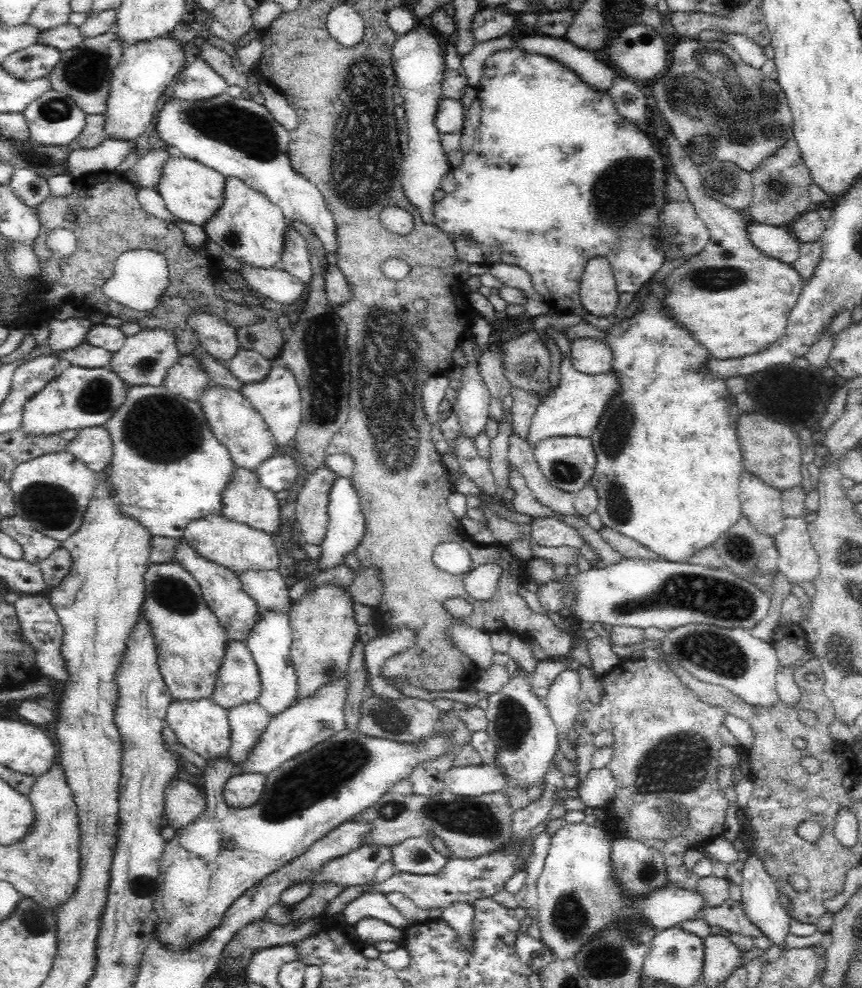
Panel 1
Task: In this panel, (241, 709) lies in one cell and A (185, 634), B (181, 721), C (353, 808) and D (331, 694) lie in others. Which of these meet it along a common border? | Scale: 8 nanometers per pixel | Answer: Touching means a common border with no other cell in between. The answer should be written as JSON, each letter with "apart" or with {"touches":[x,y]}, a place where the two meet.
{"A":"apart","B":{"touches":[229,732]},"C":{"touches":[230,758]},"D":{"touches":[255,742]}}

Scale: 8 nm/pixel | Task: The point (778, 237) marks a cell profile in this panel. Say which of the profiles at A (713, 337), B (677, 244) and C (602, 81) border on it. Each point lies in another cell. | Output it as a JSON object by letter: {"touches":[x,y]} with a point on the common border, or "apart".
{"A":{"touches":[761,253]},"B":"apart","C":"apart"}

